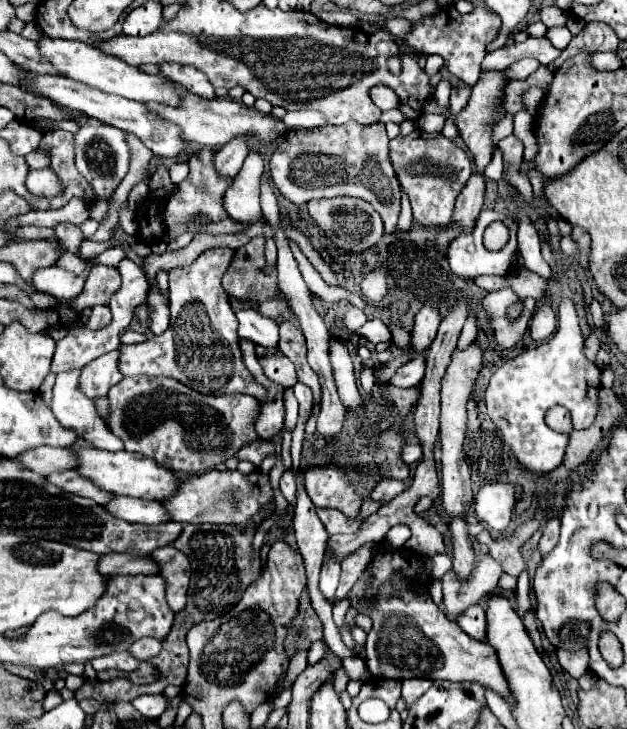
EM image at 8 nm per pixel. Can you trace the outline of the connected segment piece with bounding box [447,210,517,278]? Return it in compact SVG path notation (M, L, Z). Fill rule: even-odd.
M483 210L479 220L477 220L477 226L471 234L467 236L461 236L461 238L455 238L449 246L449 254L447 254L447 260L451 270L458 276L473 277L475 275L493 275L501 276L501 278L507 278L509 272L513 270L513 254L517 250L517 222L513 220L513 216L509 214L501 214L501 212L495 212L495 210ZM493 220L501 220L509 232L511 232L511 238L509 238L509 244L501 250L501 252L489 252L485 250L483 246L483 230L493 222Z

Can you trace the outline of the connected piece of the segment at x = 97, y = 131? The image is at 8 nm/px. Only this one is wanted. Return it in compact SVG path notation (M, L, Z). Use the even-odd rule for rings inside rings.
M63 108L63 112L67 114L67 120L73 120L79 124L79 130L75 132L75 166L79 168L79 174L87 178L97 198L109 200L111 194L121 184L121 180L125 178L125 174L129 172L131 150L127 148L125 132L115 126L107 126L91 116L87 118L83 112L67 110L67 108Z

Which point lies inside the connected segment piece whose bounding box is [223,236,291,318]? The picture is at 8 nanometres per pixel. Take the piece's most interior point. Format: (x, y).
(246, 278)

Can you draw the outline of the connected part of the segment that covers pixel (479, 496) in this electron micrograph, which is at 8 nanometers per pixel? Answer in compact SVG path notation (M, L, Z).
M489 482L475 494L475 512L479 520L487 524L493 532L501 534L507 530L509 516L513 510L513 492L507 482Z

